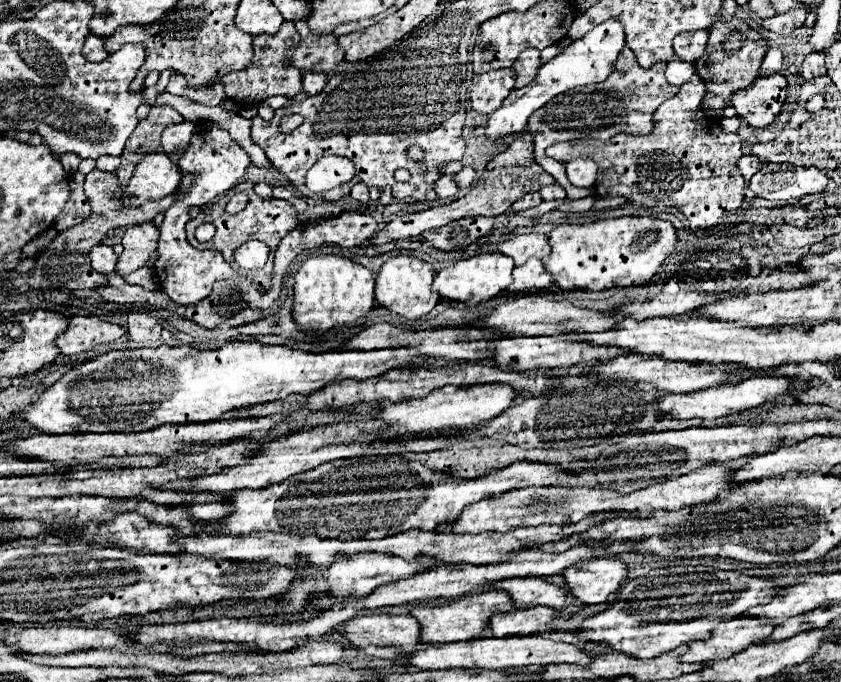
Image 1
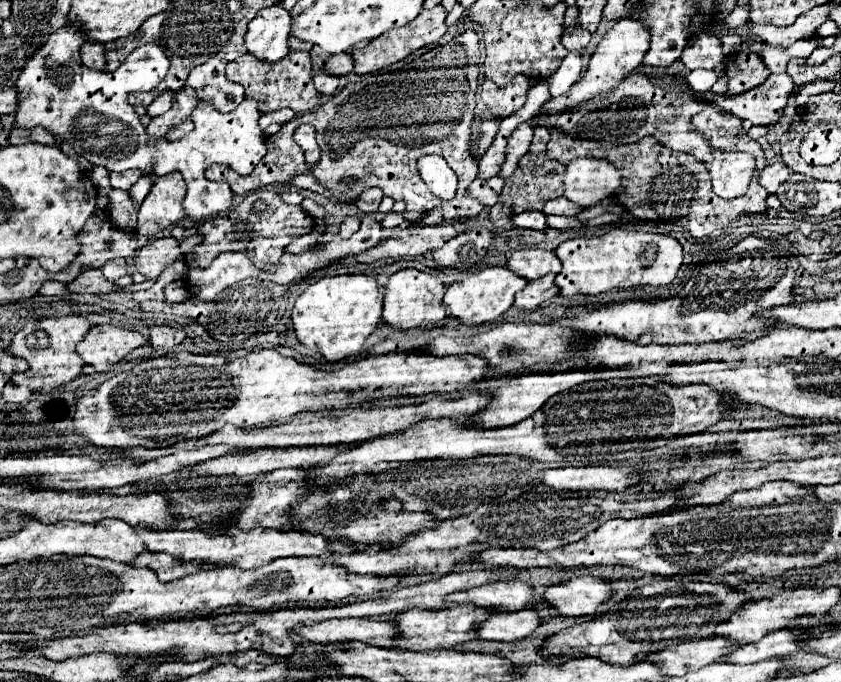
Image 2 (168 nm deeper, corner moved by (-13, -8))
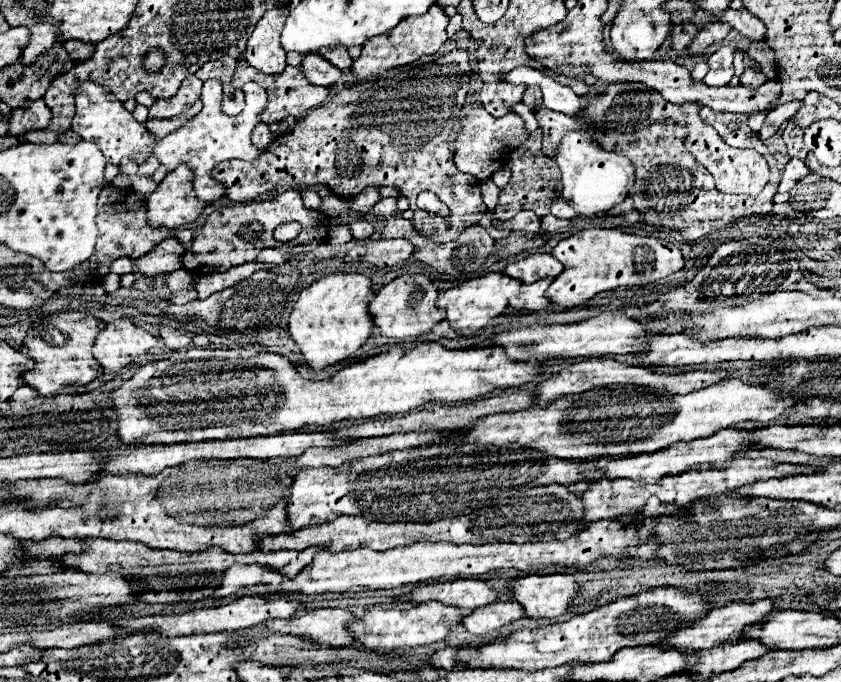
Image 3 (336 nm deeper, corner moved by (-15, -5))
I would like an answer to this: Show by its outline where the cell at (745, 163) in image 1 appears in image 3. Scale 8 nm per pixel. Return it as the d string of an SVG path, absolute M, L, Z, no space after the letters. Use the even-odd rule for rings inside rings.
M792 158L784 172L782 172L782 178L780 178L780 184L778 184L778 192L788 192L798 180L802 180L806 174L810 174L810 170L806 168L806 164L798 158Z

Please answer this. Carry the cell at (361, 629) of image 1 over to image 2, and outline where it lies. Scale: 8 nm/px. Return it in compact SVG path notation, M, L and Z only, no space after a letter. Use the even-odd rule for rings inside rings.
M330 619L322 623L294 627L294 633L306 641L322 643L322 645L342 645L348 641L362 641L374 647L390 649L398 631L390 621L374 621L374 619Z

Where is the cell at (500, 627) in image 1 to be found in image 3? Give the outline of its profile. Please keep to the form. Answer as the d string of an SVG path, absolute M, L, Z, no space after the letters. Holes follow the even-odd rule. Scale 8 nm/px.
M494 602L492 606L484 606L480 610L472 610L464 614L464 628L474 636L486 636L502 626L520 620L524 616L524 608L518 602Z

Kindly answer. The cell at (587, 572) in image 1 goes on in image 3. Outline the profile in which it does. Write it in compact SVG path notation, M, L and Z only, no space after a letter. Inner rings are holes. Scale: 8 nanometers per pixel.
M530 574L512 582L510 590L530 618L560 618L580 594L572 574Z

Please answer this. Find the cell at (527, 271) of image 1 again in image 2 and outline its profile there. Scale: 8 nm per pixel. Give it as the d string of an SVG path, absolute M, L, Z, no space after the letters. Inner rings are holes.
M548 273L536 281L530 281L522 291L516 293L516 301L514 305L518 309L536 309L540 307L544 301L548 301L550 297L558 295L558 287L554 285L554 273Z

